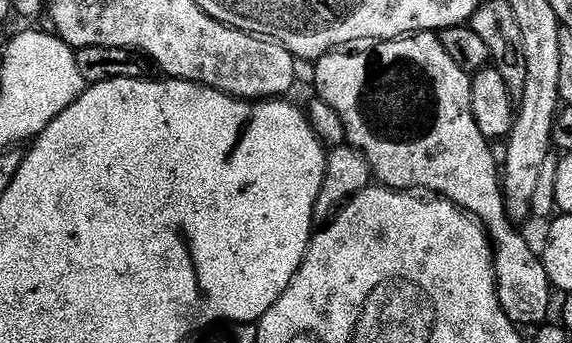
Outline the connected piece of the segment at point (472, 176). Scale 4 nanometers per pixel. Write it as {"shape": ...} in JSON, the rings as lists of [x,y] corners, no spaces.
{"shape":[[[415,33],[400,39],[378,41],[367,47],[370,47],[367,51],[358,51],[362,49],[335,49],[326,52],[326,54],[321,55],[319,59],[317,59],[314,64],[314,68],[316,69],[316,81],[313,86],[317,98],[328,101],[328,105],[332,105],[332,109],[336,109],[336,113],[340,113],[340,121],[344,121],[344,125],[346,126],[346,143],[349,144],[349,146],[355,147],[355,149],[364,156],[370,166],[371,176],[373,176],[381,186],[407,193],[417,191],[433,193],[435,196],[450,200],[455,207],[461,207],[463,211],[473,215],[474,218],[485,227],[486,234],[490,237],[490,245],[494,249],[494,276],[496,277],[496,285],[498,286],[500,305],[504,309],[504,313],[516,325],[534,322],[534,324],[538,325],[545,324],[547,320],[551,318],[549,317],[550,294],[552,294],[550,278],[544,269],[539,252],[537,250],[533,251],[533,249],[530,248],[529,241],[514,228],[517,226],[511,222],[506,214],[506,196],[502,193],[500,169],[496,163],[492,161],[491,140],[486,139],[484,133],[480,133],[480,125],[476,125],[476,117],[472,113],[471,76],[464,69],[460,69],[460,65],[456,65],[452,61],[452,57],[448,57],[448,53],[444,53],[444,45],[442,44],[441,38],[434,33]]]}

